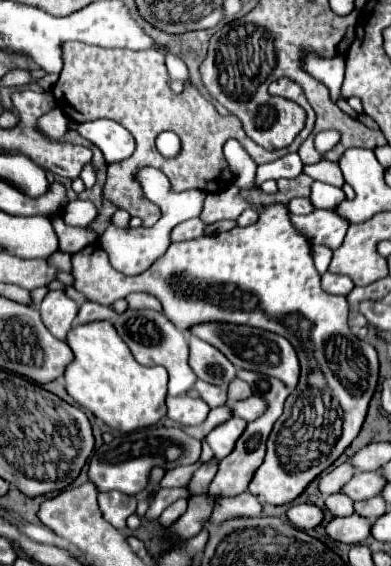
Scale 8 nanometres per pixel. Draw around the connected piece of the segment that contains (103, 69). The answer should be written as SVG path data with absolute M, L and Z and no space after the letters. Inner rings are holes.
M63 44L63 70L61 70L59 82L53 86L51 92L55 96L57 106L67 114L69 120L81 124L83 120L111 118L133 134L137 142L133 156L121 160L119 164L107 166L105 196L115 206L125 208L131 216L139 216L143 220L143 226L149 228L161 218L161 210L159 206L155 206L143 196L141 184L137 180L137 172L143 166L153 166L165 172L171 180L171 186L177 192L197 188L207 194L217 194L223 190L223 186L219 186L219 182L223 182L223 172L229 170L229 164L223 156L223 144L229 138L239 140L241 146L257 164L267 164L285 154L298 151L301 142L313 130L315 112L305 100L301 86L289 78L279 78L269 85L268 90L271 95L281 96L299 104L307 114L305 126L297 134L293 144L275 152L259 148L259 144L255 144L243 132L241 122L233 114L221 116L215 110L215 106L207 102L191 82L185 84L185 90L181 94L173 94L169 90L169 74L165 68L165 58L159 50L135 52L135 50L107 50L107 48L89 46L89 44ZM111 114L119 114L119 116L111 116ZM163 130L175 132L181 140L181 150L175 158L165 158L163 154L159 154L155 146L155 138Z

